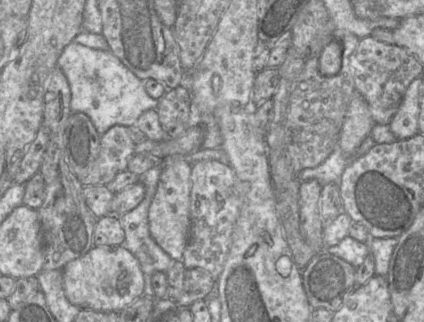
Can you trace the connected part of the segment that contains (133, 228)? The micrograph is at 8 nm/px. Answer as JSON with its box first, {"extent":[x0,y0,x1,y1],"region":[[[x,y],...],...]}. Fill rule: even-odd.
{"extent":[119,163,175,297],"region":[[[157,163],[148,171],[146,171],[141,177],[140,182],[145,187],[145,197],[141,203],[133,210],[125,213],[119,217],[121,226],[125,232],[125,241],[121,244],[128,249],[138,260],[141,266],[141,270],[144,275],[144,295],[147,297],[155,297],[155,291],[151,284],[152,275],[157,272],[166,272],[175,262],[152,238],[149,230],[149,207],[157,190],[158,181],[161,174],[161,163]]]}

